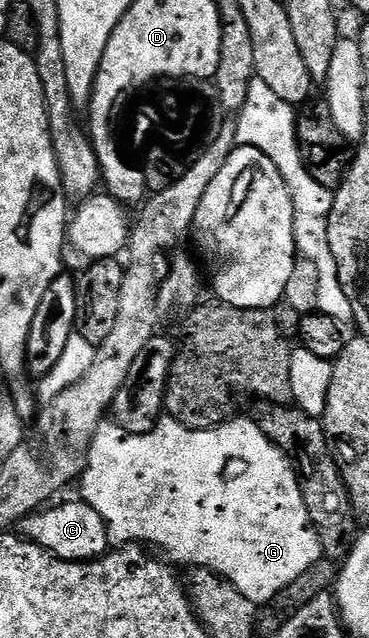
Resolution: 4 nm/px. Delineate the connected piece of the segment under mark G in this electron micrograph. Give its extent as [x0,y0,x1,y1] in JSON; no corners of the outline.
[77,416,323,607]

